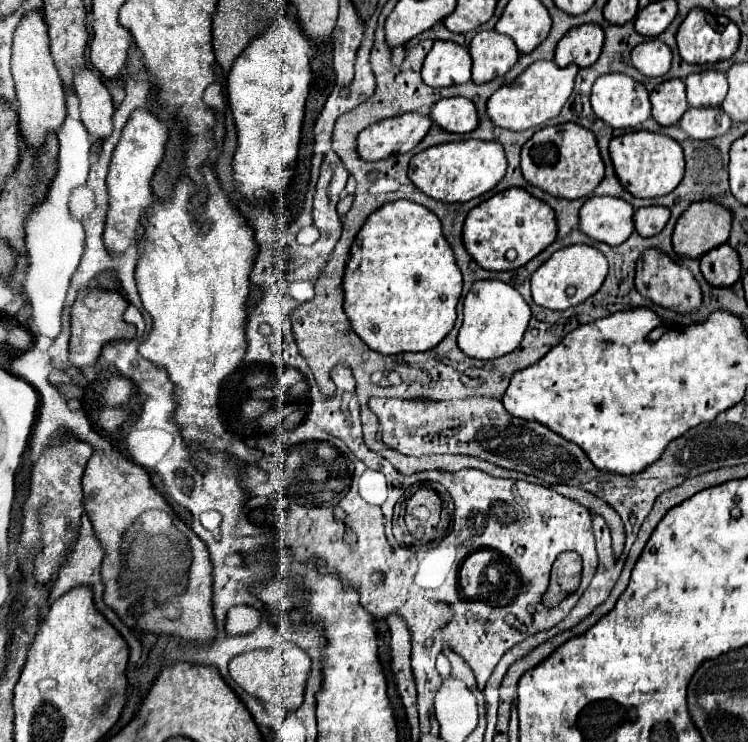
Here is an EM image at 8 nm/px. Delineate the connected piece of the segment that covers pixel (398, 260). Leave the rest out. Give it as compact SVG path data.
M404 199L394 201L394 203L386 203L380 209L376 209L370 215L370 219L362 225L362 229L358 231L358 235L354 239L354 245L352 245L352 255L350 255L346 273L344 273L344 311L350 317L352 329L374 351L384 353L384 355L394 355L394 353L402 353L402 351L428 351L428 349L434 349L450 333L450 329L456 323L456 303L460 299L460 293L462 293L462 273L456 265L456 255L454 255L450 243L446 241L446 237L442 233L440 219L432 211L428 211L424 205L418 205L414 201L404 201Z

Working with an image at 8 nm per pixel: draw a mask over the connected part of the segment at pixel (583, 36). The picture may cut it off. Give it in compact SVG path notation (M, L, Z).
M586 23L568 31L558 41L554 61L560 63L560 67L566 67L568 63L576 63L578 67L590 67L600 57L602 45L604 45L602 27Z

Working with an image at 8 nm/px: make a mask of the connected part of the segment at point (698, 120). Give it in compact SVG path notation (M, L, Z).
M688 107L680 119L680 127L692 139L720 137L730 129L732 121L722 107Z

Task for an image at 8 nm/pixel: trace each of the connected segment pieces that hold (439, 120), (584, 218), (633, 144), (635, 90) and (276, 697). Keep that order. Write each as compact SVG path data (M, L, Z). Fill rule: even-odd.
M450 97L438 101L430 111L432 123L450 133L470 133L478 127L478 111L472 99Z
M594 195L580 209L580 229L608 245L624 243L634 231L634 207L612 195Z
M634 131L614 137L610 141L610 155L620 183L624 183L632 195L642 199L668 195L670 191L676 189L676 185L684 177L686 163L684 163L682 147L678 141L674 141L668 135L660 135L652 131Z
M608 73L596 79L590 103L594 113L616 129L636 127L650 115L650 97L646 87L620 73Z
M282 641L280 645L272 649L236 655L228 663L228 669L236 685L242 687L252 697L260 699L266 707L282 705L286 711L296 711L304 699L304 685L306 685L306 677L310 671L310 657L306 655L306 651L302 651L294 643Z

